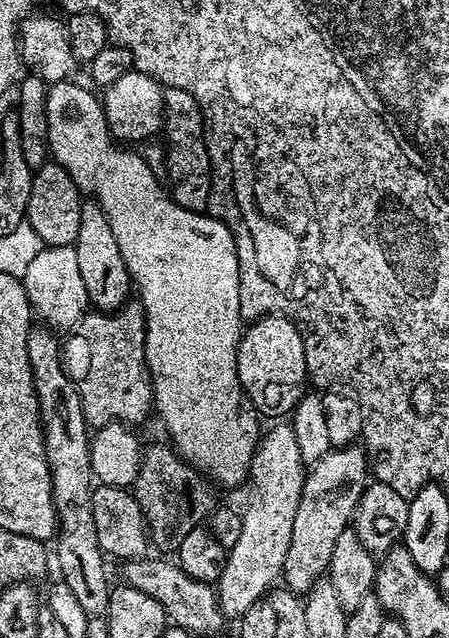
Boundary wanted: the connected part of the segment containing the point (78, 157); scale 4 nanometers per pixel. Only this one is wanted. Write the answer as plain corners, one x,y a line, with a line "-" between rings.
73,80
52,83
48,87
45,103
47,104
47,124
49,125
49,153
52,161
57,162
68,172
71,180
75,180
82,195
91,196
92,201
103,208
107,220
111,224
111,233
119,244
119,252
123,252
123,264
127,264
132,285
135,287
136,297
145,310
145,363
149,369
149,379
153,381
153,405
155,414
161,417
165,430
169,433
168,441
174,450
189,463
190,466
204,472
214,483
221,486
245,486
249,476
249,463
253,461
253,454
257,451
257,443
263,433
262,427
257,427
259,415
252,408
241,410
243,406
243,391
241,380
237,375
237,346
241,342
243,333
243,319
239,312
239,260
237,259
237,245
231,236
228,226
219,219
205,212
184,210
178,202
174,202
168,193
161,191
157,178
153,175
154,167
145,160
140,153
132,154
132,149
122,148
109,133
109,125
105,119
105,110
101,106
101,99
92,89
84,90
76,86

